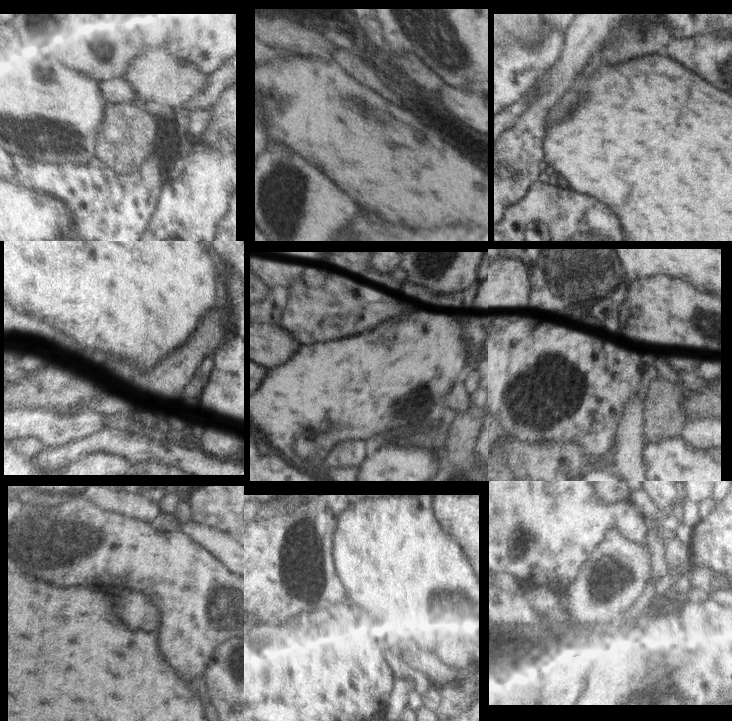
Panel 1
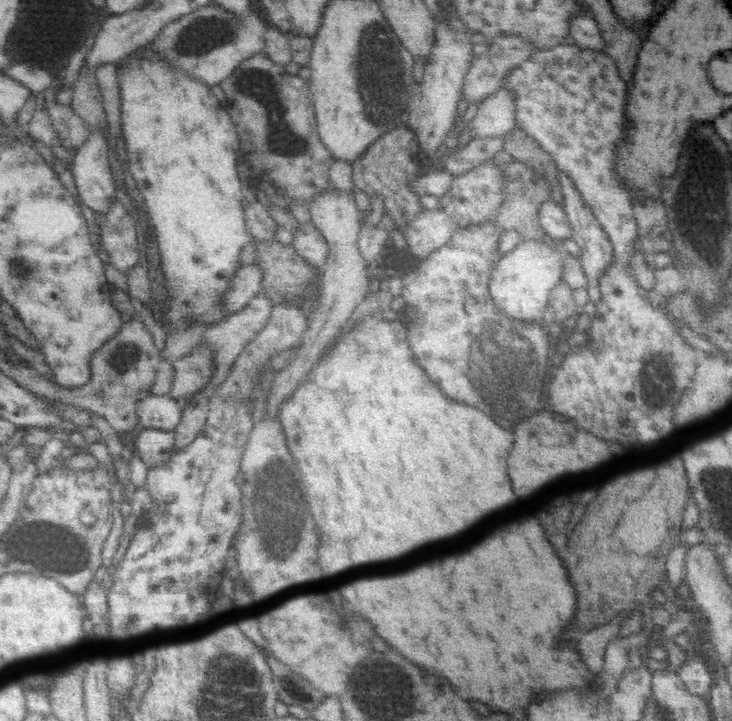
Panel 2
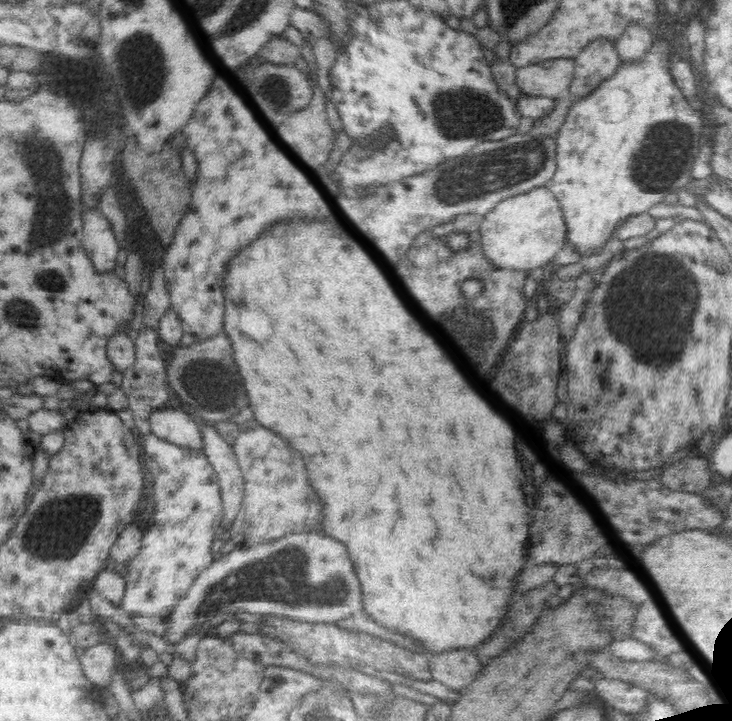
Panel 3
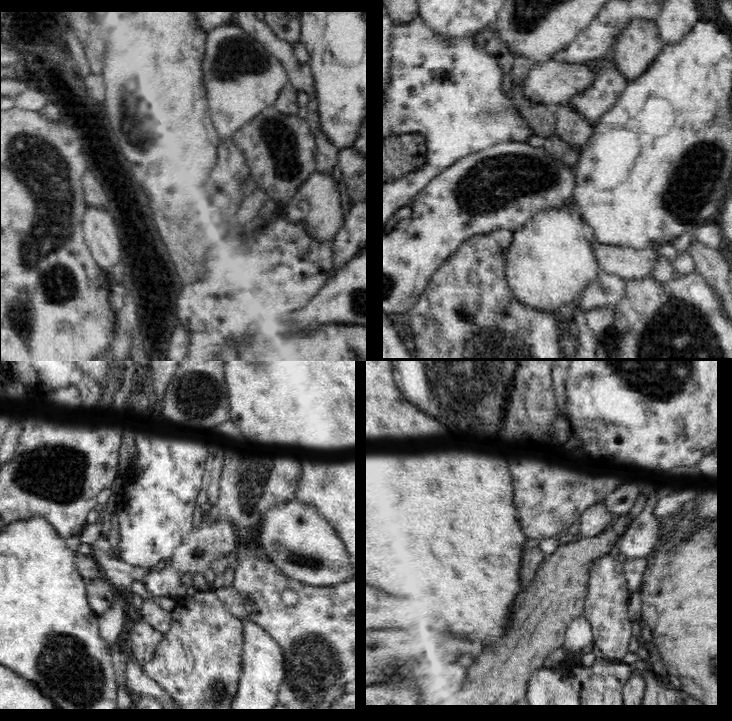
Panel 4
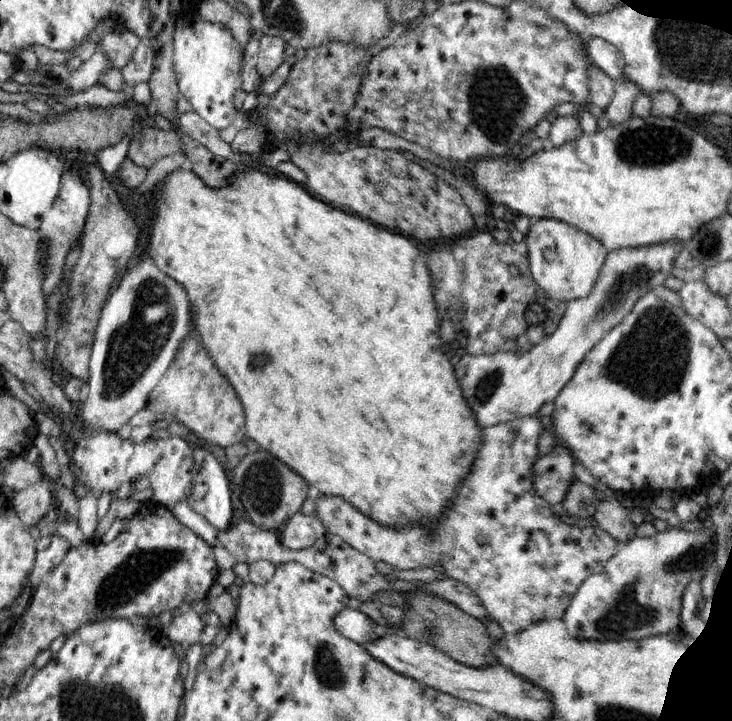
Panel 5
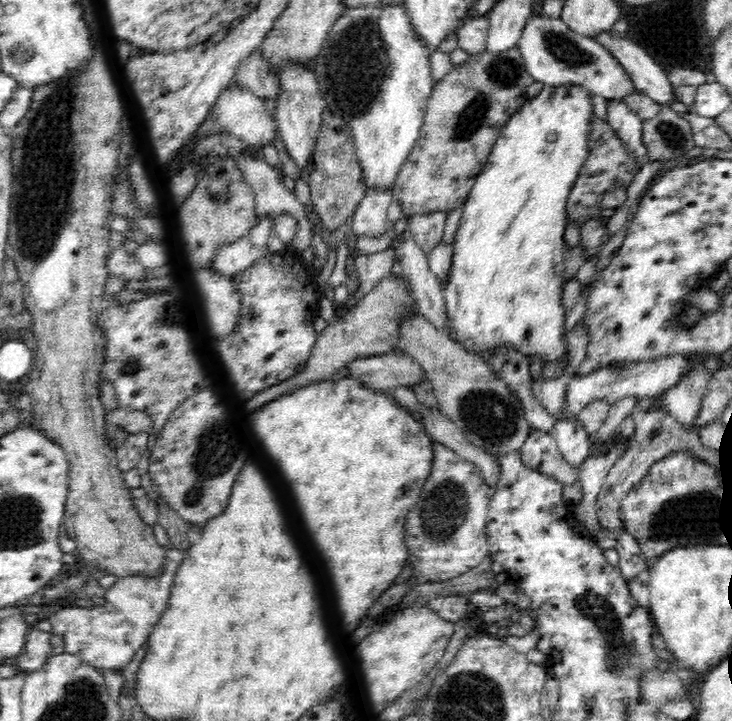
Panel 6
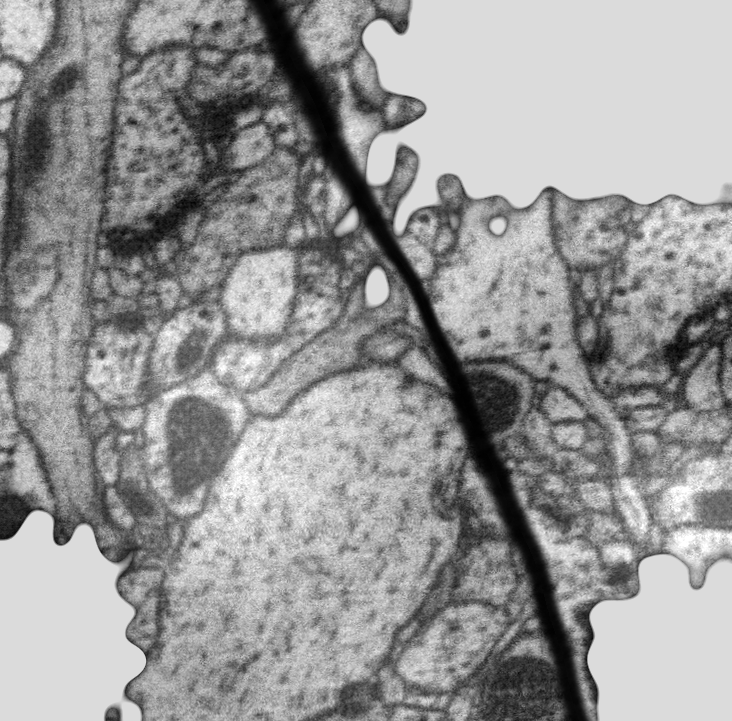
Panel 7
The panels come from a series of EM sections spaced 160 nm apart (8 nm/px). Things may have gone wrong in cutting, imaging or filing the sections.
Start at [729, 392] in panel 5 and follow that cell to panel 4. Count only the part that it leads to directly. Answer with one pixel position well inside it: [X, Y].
[440, 85]

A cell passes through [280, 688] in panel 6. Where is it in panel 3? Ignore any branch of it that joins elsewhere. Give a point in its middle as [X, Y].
[406, 442]

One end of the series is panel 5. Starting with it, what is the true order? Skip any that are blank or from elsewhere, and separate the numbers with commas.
5, 3, 4, 1, 2, 6, 7

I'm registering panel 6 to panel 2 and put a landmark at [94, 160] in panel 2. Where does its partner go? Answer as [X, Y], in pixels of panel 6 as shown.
[634, 151]

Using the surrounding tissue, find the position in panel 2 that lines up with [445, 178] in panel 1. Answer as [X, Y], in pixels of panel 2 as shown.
[178, 174]

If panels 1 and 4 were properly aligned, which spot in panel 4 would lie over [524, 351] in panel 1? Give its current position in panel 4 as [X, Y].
[642, 321]

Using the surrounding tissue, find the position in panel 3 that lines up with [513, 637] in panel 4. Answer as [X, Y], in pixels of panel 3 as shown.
[523, 672]

